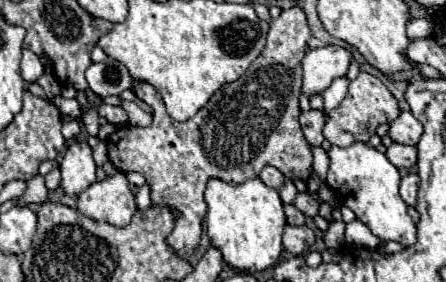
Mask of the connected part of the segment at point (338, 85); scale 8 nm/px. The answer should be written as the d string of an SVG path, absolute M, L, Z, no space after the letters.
M342 76L342 78L336 78L332 82L332 86L322 94L322 98L324 98L324 110L322 112L326 116L344 100L346 90L348 90L348 80L346 80L346 76Z

